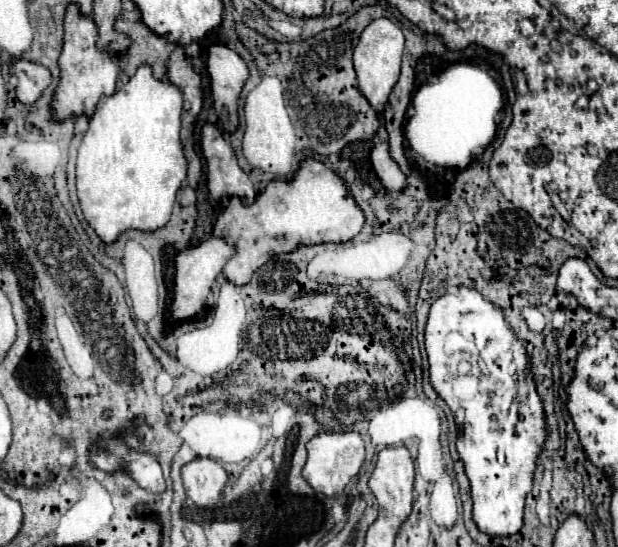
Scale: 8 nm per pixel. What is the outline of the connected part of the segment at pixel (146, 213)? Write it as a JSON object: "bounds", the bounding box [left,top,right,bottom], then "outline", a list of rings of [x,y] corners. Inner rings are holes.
{"bounds":[77,64,187,244],"outline":[[[149,64],[139,66],[139,70],[123,88],[119,88],[109,98],[101,98],[97,104],[95,114],[89,120],[89,130],[85,132],[79,146],[77,196],[81,200],[83,216],[105,244],[113,242],[121,232],[131,228],[151,232],[167,224],[177,190],[187,178],[187,158],[181,142],[181,114],[181,90],[177,90],[177,86],[173,86],[167,78],[157,80]]]}

